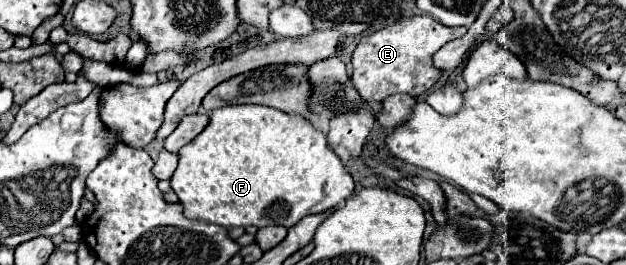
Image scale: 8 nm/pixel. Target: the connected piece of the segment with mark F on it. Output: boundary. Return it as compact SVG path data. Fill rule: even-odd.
M233 105L211 111L209 127L179 151L179 167L171 177L171 187L185 205L185 217L205 223L233 227L293 227L305 215L343 207L353 193L353 179L341 159L327 147L321 133L303 115L287 115L263 105Z

